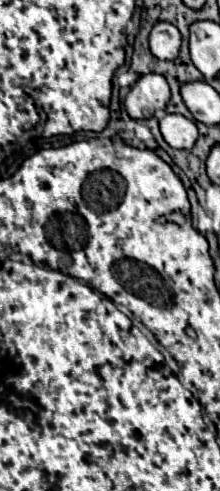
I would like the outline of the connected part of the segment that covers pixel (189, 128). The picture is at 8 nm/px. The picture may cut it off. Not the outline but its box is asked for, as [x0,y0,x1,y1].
[160,114,198,150]

